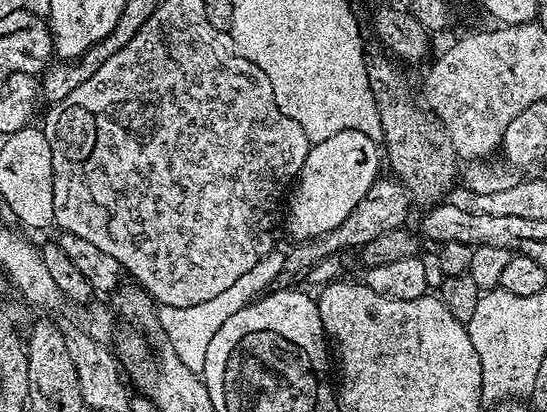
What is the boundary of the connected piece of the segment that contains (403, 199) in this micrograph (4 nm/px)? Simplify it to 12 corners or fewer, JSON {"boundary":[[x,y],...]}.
{"boundary":[[374,181],[339,227],[295,242],[280,275],[296,285],[326,259],[403,228],[412,198]]}

